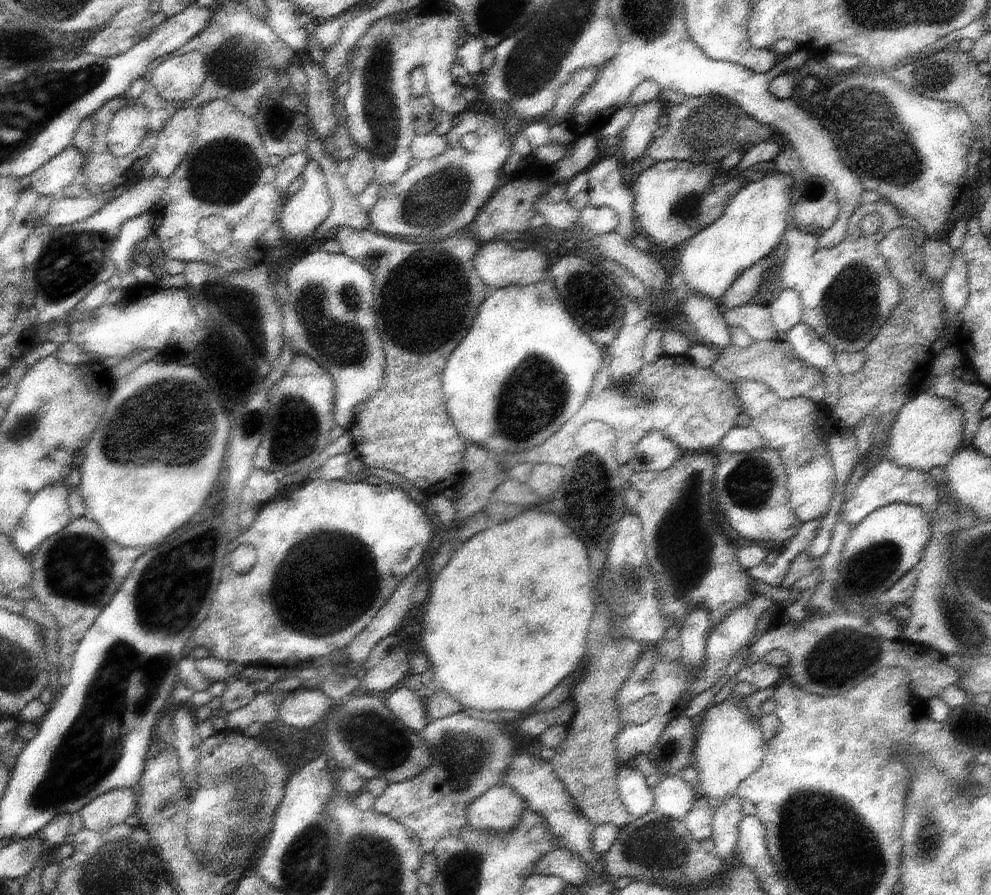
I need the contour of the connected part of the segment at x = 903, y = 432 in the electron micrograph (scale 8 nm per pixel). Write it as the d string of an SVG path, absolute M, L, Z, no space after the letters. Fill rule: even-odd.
M923 390L919 396L913 396L897 414L897 420L891 428L891 438L883 452L903 468L929 472L931 468L943 468L955 456L957 448L961 446L961 432L963 432L963 416L961 408L953 400L939 398L931 390Z

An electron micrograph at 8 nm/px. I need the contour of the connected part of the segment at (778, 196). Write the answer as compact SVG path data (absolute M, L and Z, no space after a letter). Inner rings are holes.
M779 172L745 184L741 192L727 204L719 220L685 242L679 256L679 268L689 292L719 304L731 284L739 280L747 268L775 254L775 248L785 238L787 224L791 220L791 188L797 188L793 176Z

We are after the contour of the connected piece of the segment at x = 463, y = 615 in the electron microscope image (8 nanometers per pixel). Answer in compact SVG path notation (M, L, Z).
M537 506L523 510L513 520L499 522L495 526L487 524L487 528L481 534L471 536L459 550L451 552L451 558L445 564L445 568L431 582L429 600L423 606L425 616L423 616L423 630L421 630L421 646L423 646L423 654L429 660L429 666L433 668L437 686L441 686L451 698L455 698L457 704L461 704L461 710L473 708L473 710L487 712L489 716L493 716L495 712L501 712L501 710L519 710L521 714L527 714L533 706L537 706L539 700L543 700L567 676L571 676L571 672L575 672L575 668L579 668L579 664L585 662L589 628L591 628L589 622L591 622L591 614L595 608L595 602L591 598L593 588L589 584L587 570L589 570L587 548L579 540L579 536L559 516L549 514L549 512L539 512Z

